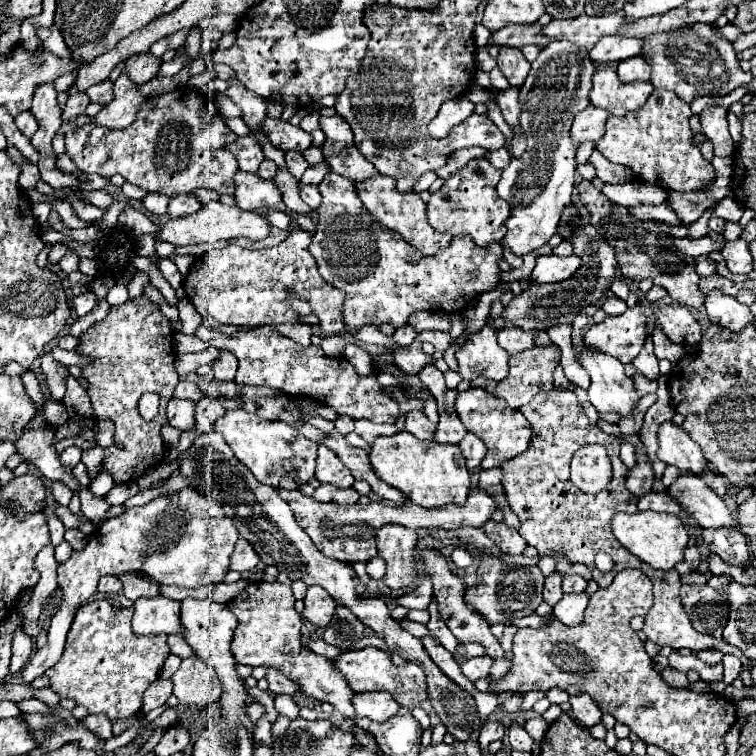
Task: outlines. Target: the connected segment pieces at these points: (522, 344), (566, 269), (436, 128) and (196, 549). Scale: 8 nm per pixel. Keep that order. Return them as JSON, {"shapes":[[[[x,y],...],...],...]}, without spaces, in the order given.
{"shapes":[[[[516,328],[500,330],[498,332],[498,344],[512,356],[512,354],[518,354],[518,352],[532,348],[534,346],[534,334],[536,332],[524,332],[524,330],[516,330]]],[[[576,254],[572,256],[540,256],[536,260],[536,268],[532,270],[532,280],[538,284],[544,282],[562,282],[570,276],[574,276],[574,272],[580,268],[580,258]]],[[[458,96],[448,100],[446,104],[442,104],[438,116],[434,118],[434,122],[428,126],[430,134],[434,138],[444,138],[448,134],[448,130],[456,124],[460,124],[462,120],[466,120],[470,114],[474,112],[474,104],[466,98],[466,96]]],[[[190,486],[182,488],[180,492],[176,492],[172,496],[160,496],[160,498],[156,498],[144,506],[124,510],[120,516],[110,518],[104,526],[100,526],[100,530],[96,530],[92,534],[92,538],[84,550],[72,552],[70,560],[66,564],[58,566],[58,586],[62,590],[62,602],[56,610],[56,614],[52,616],[46,646],[36,650],[36,654],[30,658],[26,668],[20,672],[20,678],[26,684],[32,684],[34,678],[44,676],[44,672],[58,662],[58,658],[64,652],[66,634],[70,630],[70,624],[74,622],[78,608],[96,592],[100,576],[104,576],[104,574],[118,576],[124,572],[142,572],[146,576],[150,576],[152,580],[156,580],[158,584],[178,584],[178,586],[186,586],[186,588],[200,588],[200,586],[208,586],[208,584],[218,584],[224,580],[224,576],[230,570],[228,560],[230,560],[230,554],[232,554],[238,538],[240,538],[240,534],[238,534],[234,522],[224,514],[222,502],[214,500],[210,496],[202,496],[202,492],[198,492]]]]}

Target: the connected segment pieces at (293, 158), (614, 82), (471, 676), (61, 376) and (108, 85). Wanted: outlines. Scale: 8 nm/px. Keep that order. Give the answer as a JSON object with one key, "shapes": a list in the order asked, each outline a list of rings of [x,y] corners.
{"shapes":[[[[286,152],[286,164],[288,164],[288,170],[292,172],[292,176],[296,180],[300,180],[302,174],[304,174],[304,170],[308,168],[308,162],[302,156],[302,152]]],[[[600,68],[594,76],[590,100],[598,108],[606,108],[612,116],[624,116],[626,112],[638,110],[652,94],[650,82],[622,84],[612,68]]],[[[480,656],[480,658],[470,658],[466,662],[460,664],[462,674],[468,680],[478,680],[478,678],[488,678],[490,676],[490,666],[494,660],[490,660],[490,656]]],[[[44,354],[42,356],[42,372],[46,376],[46,382],[48,382],[48,388],[50,388],[50,394],[56,402],[60,402],[64,398],[64,392],[66,392],[66,376],[70,374],[68,368],[60,362],[56,362],[50,354]]],[[[104,80],[104,82],[98,82],[94,86],[90,86],[86,90],[86,94],[90,96],[92,102],[100,102],[100,104],[110,104],[110,100],[114,98],[114,92],[112,92],[112,82],[110,80]]]]}

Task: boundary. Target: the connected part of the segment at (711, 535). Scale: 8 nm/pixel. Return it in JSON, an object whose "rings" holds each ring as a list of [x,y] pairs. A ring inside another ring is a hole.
{"rings":[[[700,528],[700,536],[704,544],[724,562],[736,566],[746,566],[750,562],[748,542],[740,528]]]}

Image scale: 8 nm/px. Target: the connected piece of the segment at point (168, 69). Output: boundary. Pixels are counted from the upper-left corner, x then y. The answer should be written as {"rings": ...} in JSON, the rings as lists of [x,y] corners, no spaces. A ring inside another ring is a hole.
{"rings":[[[176,52],[176,58],[170,60],[170,62],[164,62],[162,64],[162,70],[160,70],[160,76],[176,76],[180,70],[182,70],[182,58],[180,58],[180,52]]]}

